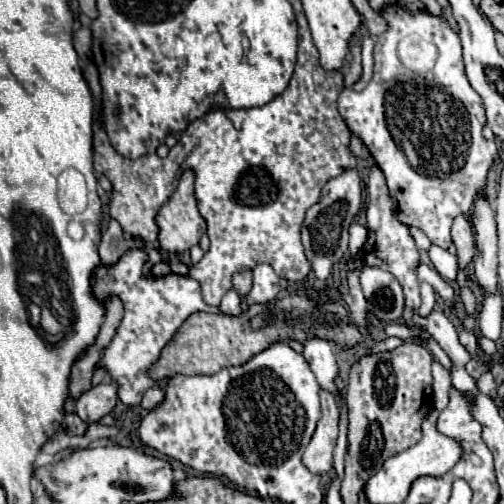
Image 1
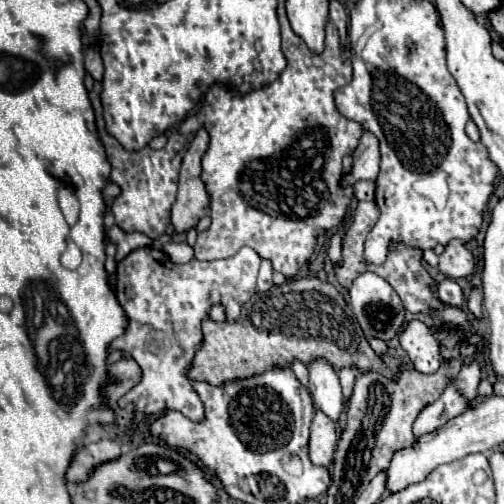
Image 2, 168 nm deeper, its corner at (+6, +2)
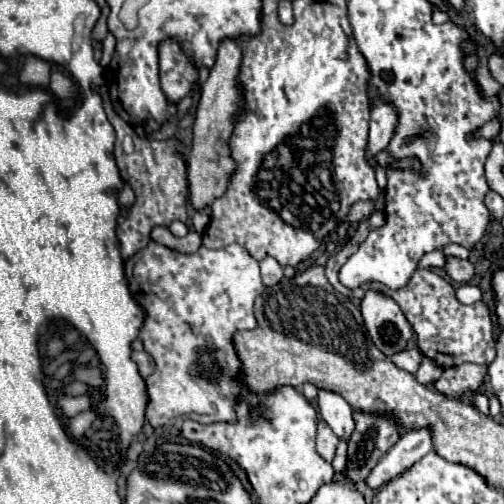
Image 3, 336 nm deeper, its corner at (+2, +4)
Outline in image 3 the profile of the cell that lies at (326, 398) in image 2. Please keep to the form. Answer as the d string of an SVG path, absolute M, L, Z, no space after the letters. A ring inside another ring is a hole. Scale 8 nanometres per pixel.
M318 389L318 411L322 415L322 419L330 425L330 429L340 437L340 439L348 439L354 431L354 419L352 419L352 407L348 405L348 401L334 393L334 391L326 391L326 389Z

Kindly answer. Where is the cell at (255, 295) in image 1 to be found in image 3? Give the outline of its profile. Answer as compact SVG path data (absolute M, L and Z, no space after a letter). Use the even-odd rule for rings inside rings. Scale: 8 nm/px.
M266 257L264 261L260 261L260 271L262 271L262 281L266 287L276 285L284 277L284 269L274 257Z

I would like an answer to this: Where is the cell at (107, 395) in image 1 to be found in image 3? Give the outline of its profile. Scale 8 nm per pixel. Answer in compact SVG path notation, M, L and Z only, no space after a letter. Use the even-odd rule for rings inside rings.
M140 351L140 353L132 353L132 361L138 365L138 371L140 371L140 375L142 375L142 379L148 379L150 375L152 375L152 371L154 371L154 361L152 361L152 357L148 355L148 353L144 353L144 351Z

